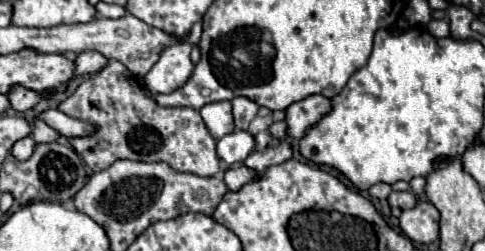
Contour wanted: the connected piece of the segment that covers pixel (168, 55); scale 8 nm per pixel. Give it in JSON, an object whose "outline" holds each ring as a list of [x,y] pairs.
{"outline":[[[181,42],[173,48],[165,48],[157,64],[151,68],[151,72],[143,78],[145,88],[153,94],[171,94],[177,88],[181,88],[193,74],[193,62],[189,58],[191,44]]]}

